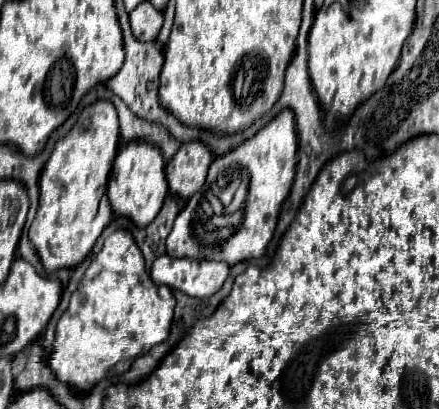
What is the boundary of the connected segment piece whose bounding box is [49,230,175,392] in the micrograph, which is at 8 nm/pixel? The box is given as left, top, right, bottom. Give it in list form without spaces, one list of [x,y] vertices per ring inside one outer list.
[[[117,230],[105,238],[101,256],[97,254],[89,264],[79,288],[73,292],[69,308],[57,322],[53,352],[49,356],[49,368],[55,378],[79,392],[93,390],[117,364],[131,364],[133,358],[149,352],[153,346],[167,340],[173,320],[175,296],[169,288],[157,288],[145,270],[143,254],[137,248],[133,236],[125,230]]]

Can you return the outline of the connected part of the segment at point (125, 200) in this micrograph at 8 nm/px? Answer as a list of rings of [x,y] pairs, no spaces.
[[[123,144],[109,176],[107,198],[117,216],[127,216],[135,222],[135,226],[149,226],[161,210],[161,204],[167,196],[167,180],[165,180],[165,162],[153,148],[145,148],[145,144]]]

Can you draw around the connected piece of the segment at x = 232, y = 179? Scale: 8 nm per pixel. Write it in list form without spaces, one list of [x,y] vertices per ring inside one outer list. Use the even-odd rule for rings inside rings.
[[[287,108],[281,110],[251,140],[245,140],[235,150],[213,160],[201,192],[189,198],[173,224],[173,230],[167,238],[167,254],[177,258],[219,260],[229,266],[263,256],[273,238],[281,204],[289,196],[295,168],[297,134],[293,132],[293,112]],[[237,190],[245,192],[243,200],[239,200],[243,222],[219,222],[219,216],[215,218],[213,210],[209,208],[209,192],[213,192],[223,204],[231,204]]]

